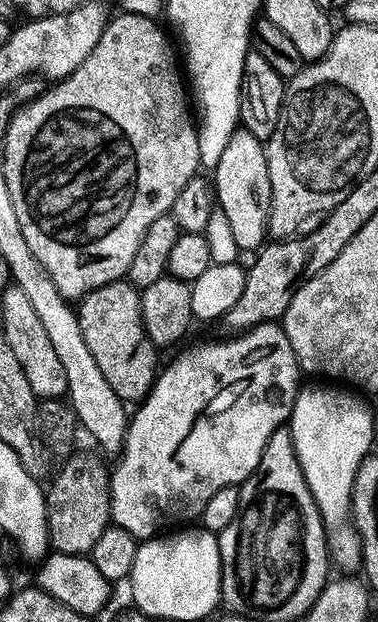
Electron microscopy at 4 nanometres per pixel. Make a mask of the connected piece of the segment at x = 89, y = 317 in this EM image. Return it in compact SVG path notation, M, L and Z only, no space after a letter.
M129 280L113 281L104 287L96 287L77 302L76 312L78 315L81 334L92 353L96 364L100 367L101 374L108 381L112 390L123 403L141 403L145 401L150 389L160 372L158 365L159 350L150 341L146 329L142 325L142 295Z

